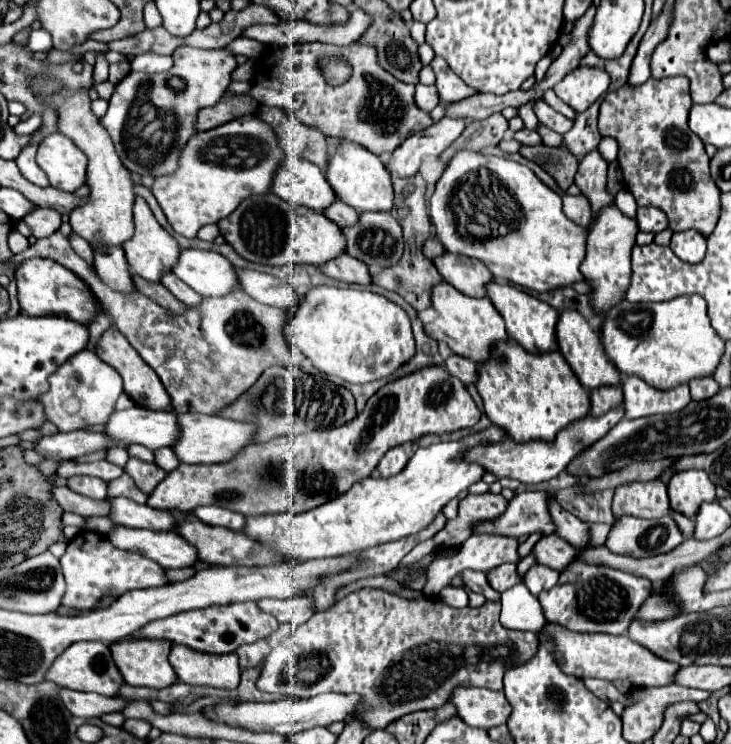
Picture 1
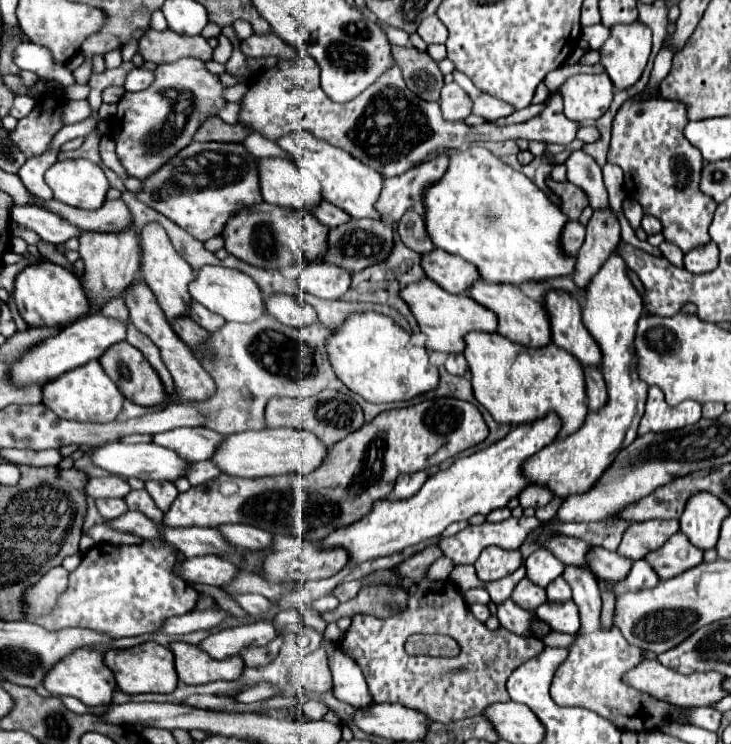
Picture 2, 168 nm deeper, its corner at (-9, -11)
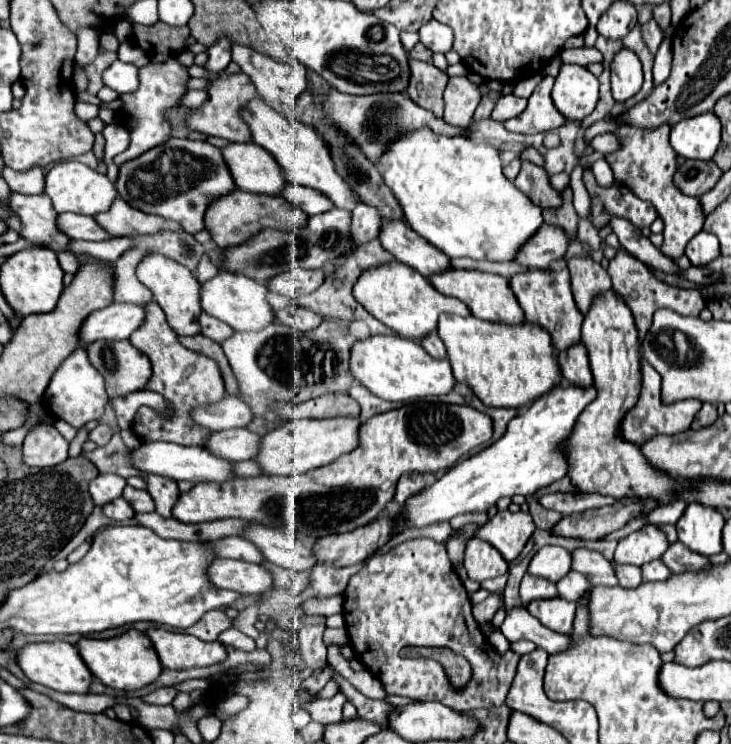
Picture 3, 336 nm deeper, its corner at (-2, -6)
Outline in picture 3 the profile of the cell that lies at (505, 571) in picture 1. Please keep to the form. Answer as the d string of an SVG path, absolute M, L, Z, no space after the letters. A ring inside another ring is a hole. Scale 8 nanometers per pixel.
M526 574L522 584L520 584L520 596L522 596L524 604L528 604L532 600L538 600L538 598L556 598L558 596L556 582Z

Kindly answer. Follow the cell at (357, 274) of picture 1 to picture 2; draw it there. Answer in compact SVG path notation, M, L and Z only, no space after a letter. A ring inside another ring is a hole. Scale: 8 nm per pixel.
M309 263L301 271L299 285L321 299L339 299L351 289L351 273L333 263Z

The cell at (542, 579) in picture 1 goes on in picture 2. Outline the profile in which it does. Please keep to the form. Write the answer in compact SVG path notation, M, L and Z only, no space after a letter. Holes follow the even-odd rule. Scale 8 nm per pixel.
M563 577L553 579L545 587L545 591L547 591L549 601L567 601L567 599L571 599L571 589L569 589L569 585L567 585L567 581Z

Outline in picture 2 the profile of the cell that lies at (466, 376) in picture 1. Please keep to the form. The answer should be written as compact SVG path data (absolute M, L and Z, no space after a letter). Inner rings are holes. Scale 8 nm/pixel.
M449 355L445 361L445 369L451 375L459 375L459 377L469 377L469 365L467 359L463 355Z

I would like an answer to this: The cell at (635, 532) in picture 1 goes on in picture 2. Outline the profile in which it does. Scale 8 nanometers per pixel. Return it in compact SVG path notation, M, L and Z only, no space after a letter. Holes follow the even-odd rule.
M677 531L659 549L649 551L643 559L653 567L659 579L671 579L699 565L703 561L703 551L693 547L683 531Z

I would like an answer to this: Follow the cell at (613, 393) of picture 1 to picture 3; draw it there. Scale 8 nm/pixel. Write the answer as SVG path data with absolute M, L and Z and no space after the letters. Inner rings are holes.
M582 342L558 352L558 364L560 364L560 372L562 376L570 382L570 384L578 384L578 386L590 386L594 382L592 372L590 372L590 364L588 364L588 354L586 354L586 346Z

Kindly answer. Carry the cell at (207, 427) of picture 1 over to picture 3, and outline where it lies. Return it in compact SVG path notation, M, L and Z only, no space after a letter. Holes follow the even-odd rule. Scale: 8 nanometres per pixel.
M340 416L338 418L322 418L322 420L288 420L280 428L272 430L270 434L266 434L262 438L260 452L254 460L260 464L260 468L266 474L284 474L284 476L302 474L302 472L326 466L326 464L334 462L336 458L340 458L342 454L352 452L358 446L358 442L360 442L360 424L362 422L358 418L340 418Z

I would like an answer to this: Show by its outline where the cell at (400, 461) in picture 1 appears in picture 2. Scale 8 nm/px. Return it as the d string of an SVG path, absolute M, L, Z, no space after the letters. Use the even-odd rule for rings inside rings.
M415 471L415 473L403 473L397 477L395 481L395 489L393 495L397 499L407 499L411 495L415 495L421 489L421 483L425 483L427 479L427 471Z

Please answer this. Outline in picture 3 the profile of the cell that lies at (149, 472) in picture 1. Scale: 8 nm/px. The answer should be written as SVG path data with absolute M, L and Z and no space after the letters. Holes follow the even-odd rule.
M146 476L146 482L148 482L148 492L150 496L154 498L156 502L156 512L164 518L170 518L172 516L172 508L180 496L180 490L178 490L178 484L170 478L162 478L162 476Z

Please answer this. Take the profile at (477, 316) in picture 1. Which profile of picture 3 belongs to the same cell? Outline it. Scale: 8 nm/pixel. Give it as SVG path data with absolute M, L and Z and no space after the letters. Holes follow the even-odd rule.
M386 262L364 270L354 284L352 296L360 302L374 318L392 328L398 336L408 340L420 340L424 334L436 330L438 314L458 314L468 316L466 304L452 296L444 296L430 286L430 282L418 274L418 270L402 264L402 262Z

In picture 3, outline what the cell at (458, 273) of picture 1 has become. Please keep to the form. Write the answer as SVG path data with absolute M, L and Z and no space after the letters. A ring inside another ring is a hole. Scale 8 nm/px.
M382 220L378 238L382 248L398 262L418 270L426 278L428 274L450 268L448 258L440 250L434 250L434 246L430 246L426 240L418 238L418 234L414 234L414 230L410 230L404 220Z

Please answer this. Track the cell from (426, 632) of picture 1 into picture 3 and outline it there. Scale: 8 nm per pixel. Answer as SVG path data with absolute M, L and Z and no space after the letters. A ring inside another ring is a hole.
M414 538L414 540L398 544L396 548L392 548L386 554L372 556L364 564L364 568L350 578L350 582L346 586L344 620L346 620L346 628L350 634L356 658L364 662L364 666L370 670L372 676L382 680L388 694L408 696L408 698L414 698L420 702L436 700L436 702L450 706L452 710L470 712L470 710L482 708L482 706L502 706L506 700L506 694L510 692L520 656L514 654L512 650L508 650L504 656L500 656L486 642L482 630L478 628L478 624L472 618L468 592L452 568L446 546L440 542L434 542L430 538ZM406 646L438 646L438 648L446 646L446 648L462 654L472 664L472 682L468 682L462 690L454 690L454 686L448 682L448 678L446 678L442 666L438 666L438 662L400 658L400 650Z

